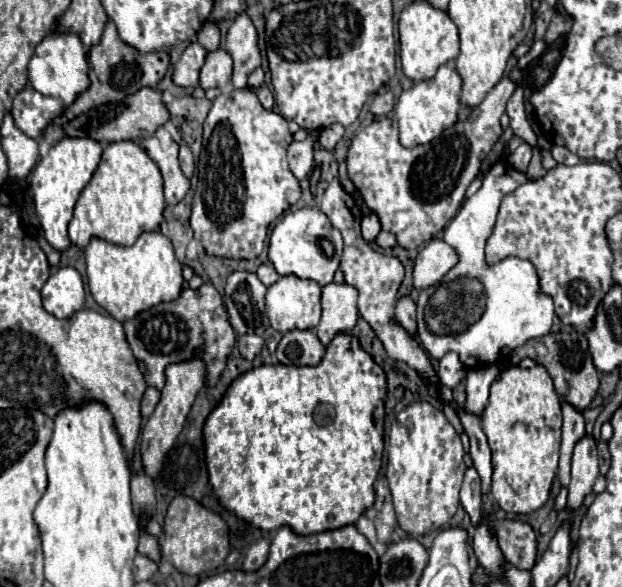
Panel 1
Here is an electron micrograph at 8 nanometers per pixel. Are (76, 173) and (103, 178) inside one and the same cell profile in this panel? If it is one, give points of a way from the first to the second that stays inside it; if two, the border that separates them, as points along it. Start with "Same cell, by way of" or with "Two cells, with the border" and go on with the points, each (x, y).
Two cells, with the border (72, 245), (68, 235), (68, 227), (71, 223), (77, 200), (81, 192), (91, 181), (101, 161), (104, 145)

